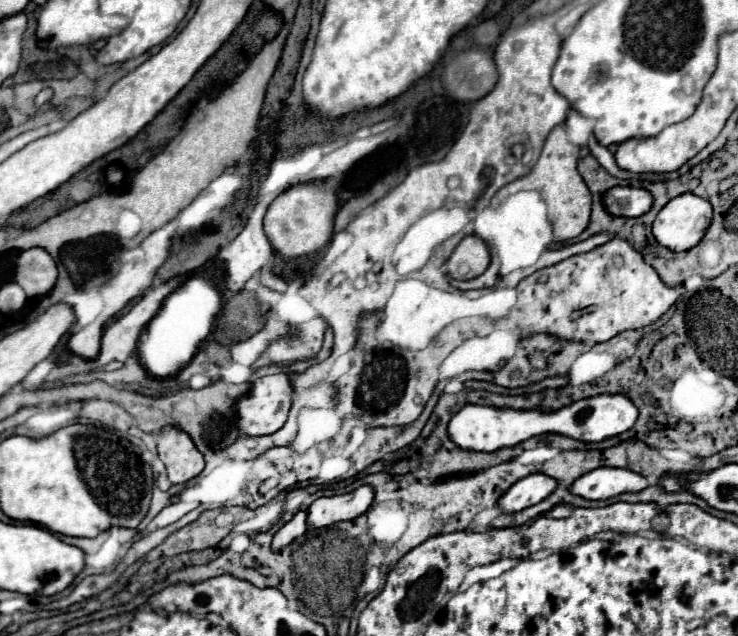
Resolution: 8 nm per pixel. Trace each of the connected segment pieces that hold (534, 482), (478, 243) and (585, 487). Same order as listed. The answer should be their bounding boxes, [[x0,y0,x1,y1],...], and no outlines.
[[498,474,556,514],[448,236,490,280],[568,468,648,500]]

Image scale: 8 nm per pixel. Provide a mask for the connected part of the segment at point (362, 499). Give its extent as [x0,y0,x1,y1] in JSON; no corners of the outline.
[306,486,374,530]

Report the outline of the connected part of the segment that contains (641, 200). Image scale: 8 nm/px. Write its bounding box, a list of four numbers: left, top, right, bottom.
[604,186,652,218]

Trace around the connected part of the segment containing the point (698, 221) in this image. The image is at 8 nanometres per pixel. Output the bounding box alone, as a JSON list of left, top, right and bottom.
[652,194,710,252]

